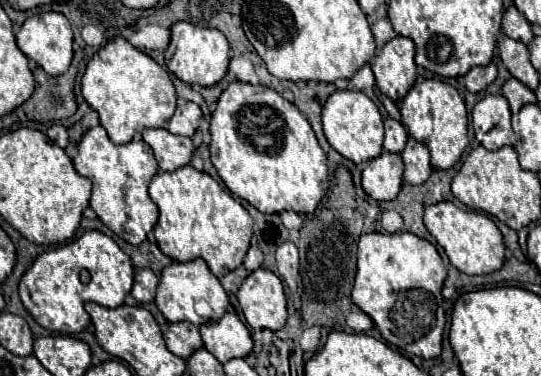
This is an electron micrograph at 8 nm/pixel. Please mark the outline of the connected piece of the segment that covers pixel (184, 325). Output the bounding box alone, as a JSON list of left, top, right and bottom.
[165,321,203,359]

